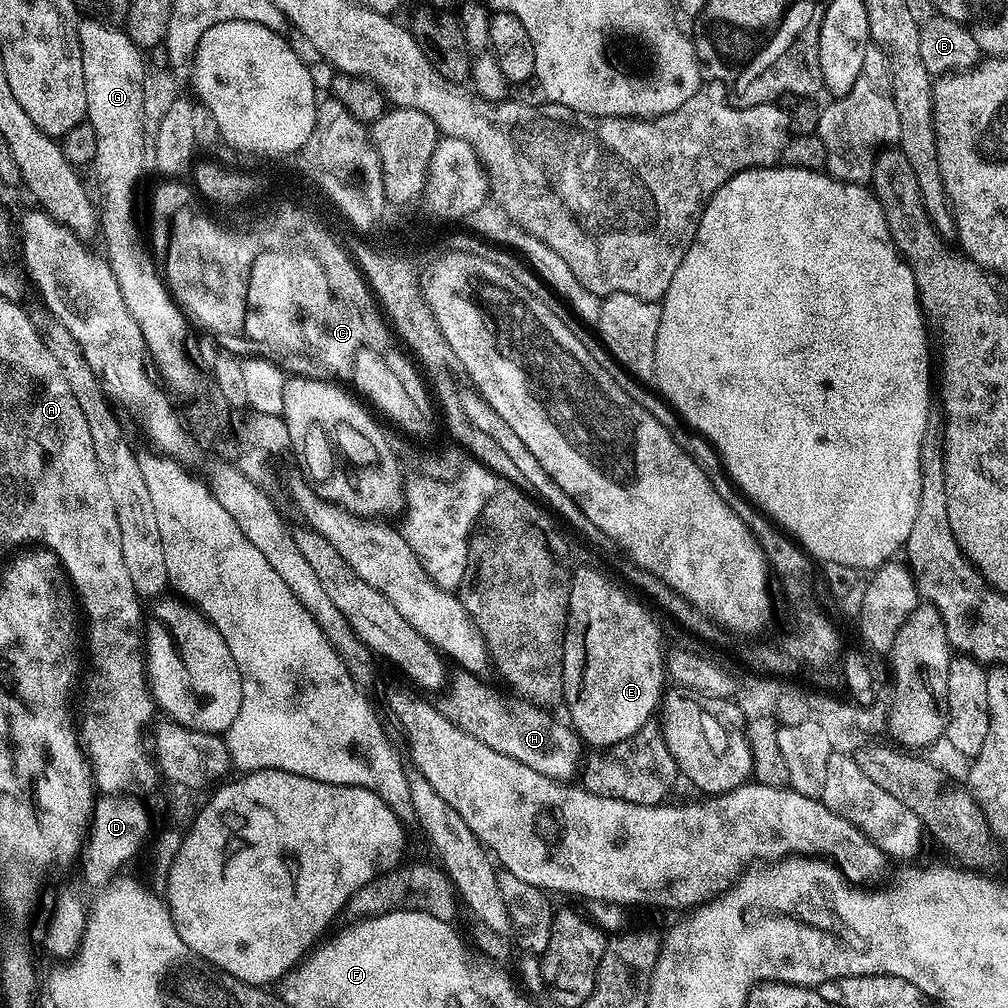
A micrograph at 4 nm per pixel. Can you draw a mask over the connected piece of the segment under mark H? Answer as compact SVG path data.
M460 674L460 677L457 678L456 681L453 679L451 681L452 684L452 694L449 696L448 701L445 704L442 704L442 711L445 716L449 716L452 721L457 724L459 728L462 730L466 730L466 734L474 734L474 738L478 738L478 742L486 742L486 746L490 746L494 750L498 750L498 754L506 754L510 758L514 758L518 762L522 762L522 766L530 766L530 770L538 770L538 774L546 774L550 778L554 778L555 780L562 780L565 782L571 781L573 779L572 776L577 775L578 769L582 764L582 755L580 756L580 748L582 749L581 741L578 739L575 731L567 723L559 724L558 721L555 720L554 717L551 716L551 711L545 710L543 707L537 706L535 704L530 704L527 702L515 702L516 704L511 704L510 701L507 700L506 697L503 696L500 692L495 692L494 689L491 688L488 684L483 684L481 677L476 674Z

